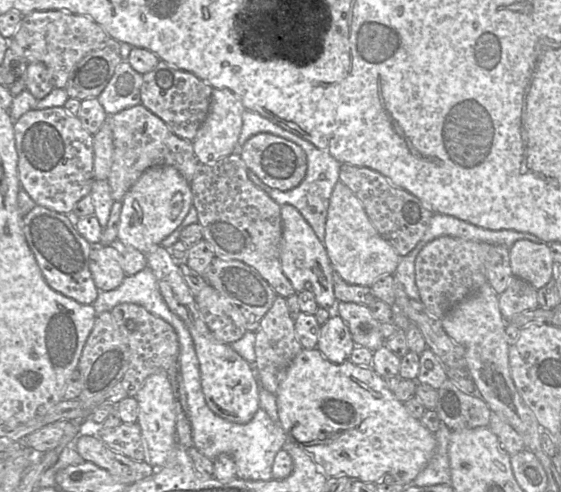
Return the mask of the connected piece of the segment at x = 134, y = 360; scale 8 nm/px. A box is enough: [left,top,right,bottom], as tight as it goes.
[111,303,179,397]

